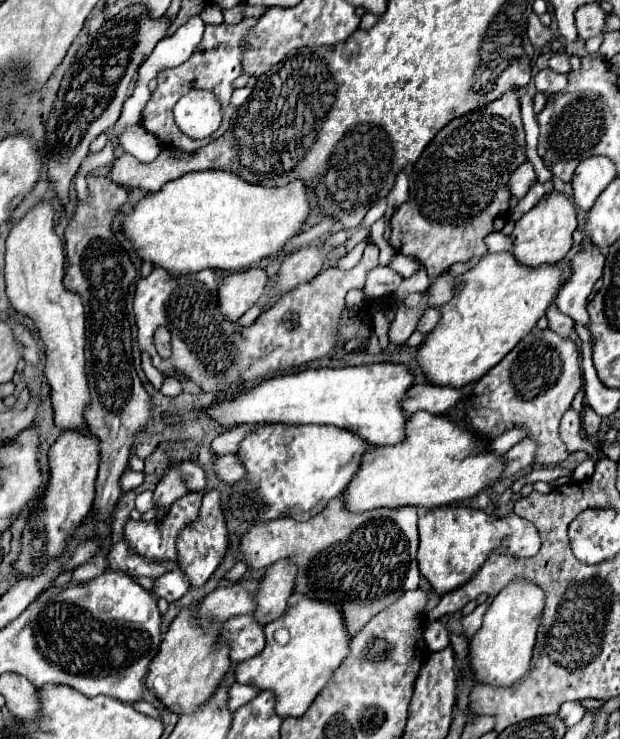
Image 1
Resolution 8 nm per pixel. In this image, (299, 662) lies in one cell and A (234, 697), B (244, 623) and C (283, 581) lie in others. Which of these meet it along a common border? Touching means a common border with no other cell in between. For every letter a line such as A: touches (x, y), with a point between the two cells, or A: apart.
A: touches (248, 684)
B: touches (258, 652)
C: touches (282, 614)

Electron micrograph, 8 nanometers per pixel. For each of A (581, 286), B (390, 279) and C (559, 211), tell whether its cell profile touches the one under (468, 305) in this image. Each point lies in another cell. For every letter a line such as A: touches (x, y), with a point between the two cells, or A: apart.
A: touches (557, 292)
B: apart
C: touches (529, 266)

